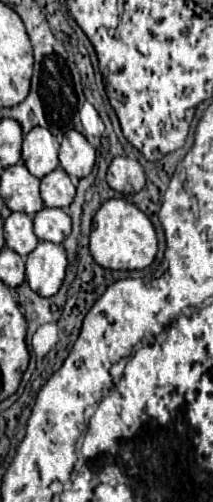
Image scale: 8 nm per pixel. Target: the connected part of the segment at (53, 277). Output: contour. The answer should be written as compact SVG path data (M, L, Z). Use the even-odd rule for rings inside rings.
M40 241L36 249L26 255L26 281L36 293L50 297L60 289L66 265L66 251L60 245Z

